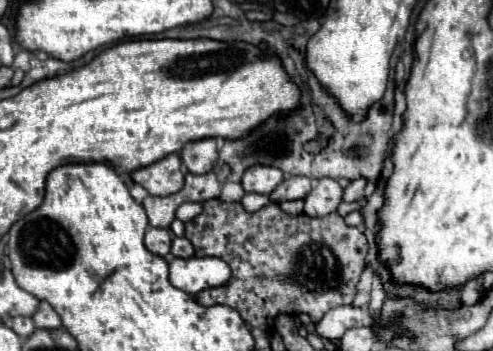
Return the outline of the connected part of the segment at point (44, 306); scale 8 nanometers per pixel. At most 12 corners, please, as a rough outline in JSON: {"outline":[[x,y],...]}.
{"outline":[[40,302],[34,324],[62,330],[62,320],[48,302]]}

